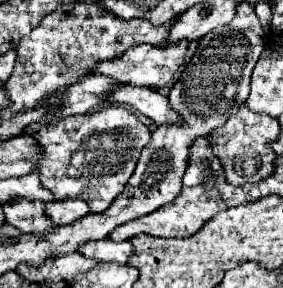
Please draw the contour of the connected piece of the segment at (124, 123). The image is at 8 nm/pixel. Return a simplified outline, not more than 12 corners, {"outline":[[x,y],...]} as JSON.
{"outline":[[127,108],[33,136],[41,184],[103,212],[151,130]]}

